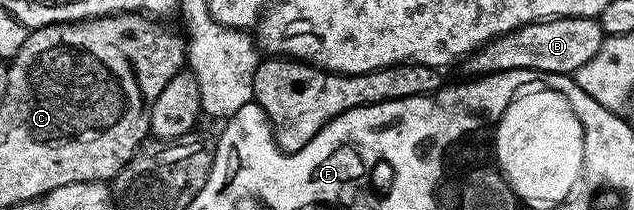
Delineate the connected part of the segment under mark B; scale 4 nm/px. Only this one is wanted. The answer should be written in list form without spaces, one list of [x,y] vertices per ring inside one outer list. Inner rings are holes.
[[[548,18],[542,22],[530,22],[528,26],[522,26],[495,38],[475,53],[462,59],[464,75],[482,76],[485,74],[500,74],[506,70],[540,70],[546,74],[574,75],[575,70],[583,64],[589,64],[589,60],[597,56],[601,49],[605,35],[598,18]]]

